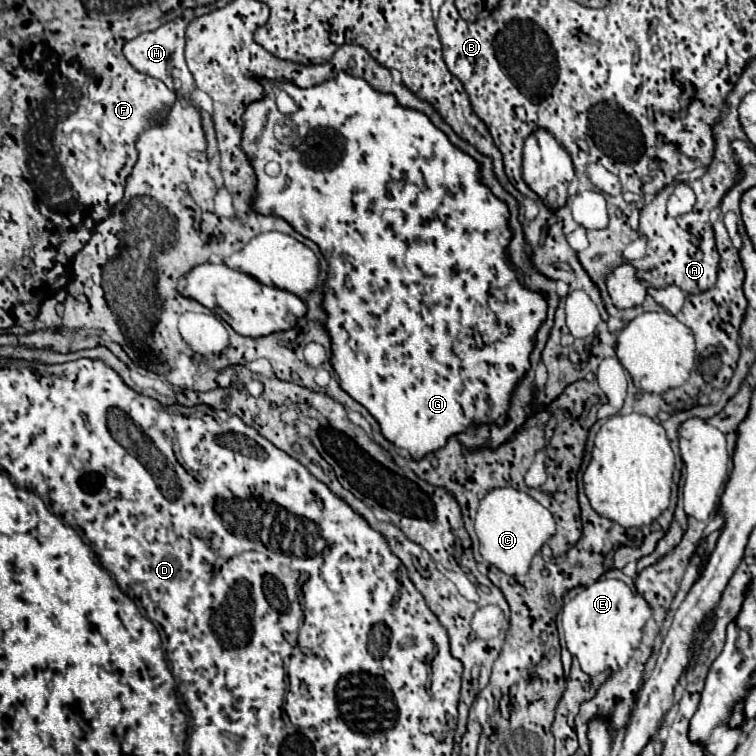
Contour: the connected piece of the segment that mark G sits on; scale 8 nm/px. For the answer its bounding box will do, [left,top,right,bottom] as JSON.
[241,73,546,459]

